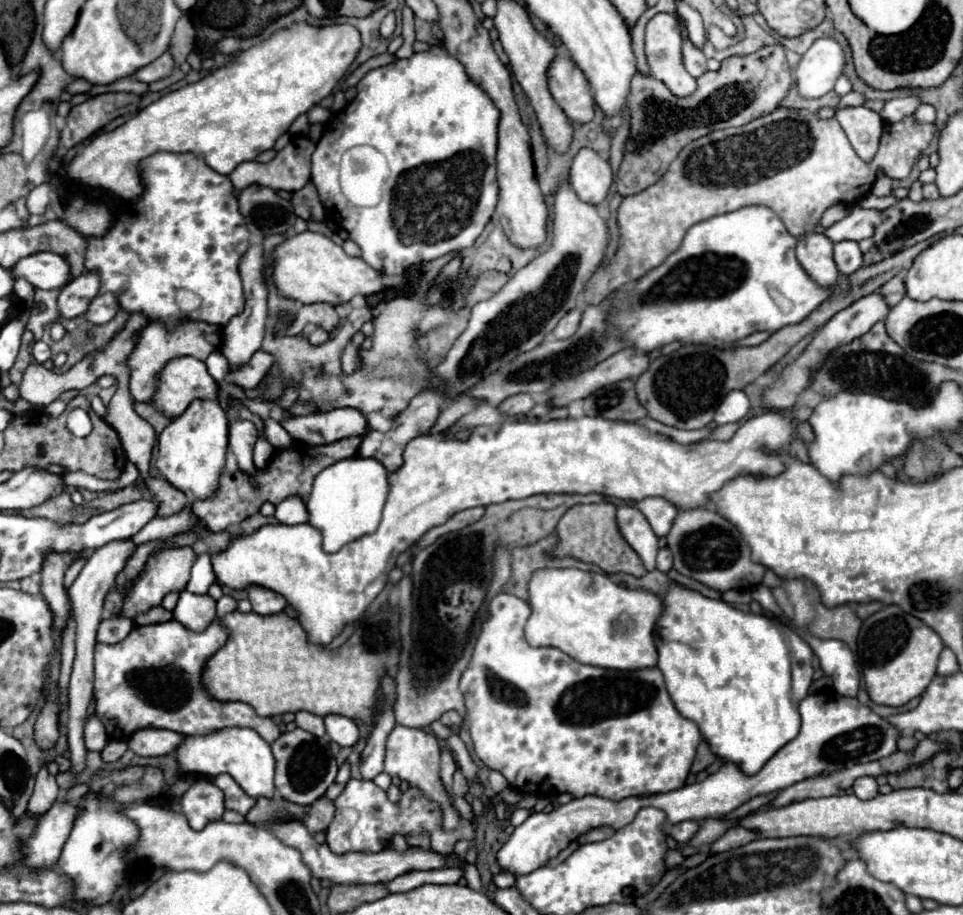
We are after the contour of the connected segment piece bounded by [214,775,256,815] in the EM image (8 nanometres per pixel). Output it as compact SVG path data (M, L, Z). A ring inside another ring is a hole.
M218 775L218 777L214 777L214 783L224 791L226 809L234 809L234 811L246 815L254 807L256 801L250 795L246 795L230 775Z

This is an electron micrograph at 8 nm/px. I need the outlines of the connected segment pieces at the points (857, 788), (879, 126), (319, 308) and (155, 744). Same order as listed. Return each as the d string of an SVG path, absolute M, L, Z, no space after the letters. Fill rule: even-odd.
M858 777L852 785L852 791L860 799L872 799L872 795L878 795L878 783L874 777Z
M850 107L850 109L836 109L836 119L846 131L854 151L864 161L872 159L872 155L878 150L880 135L884 129L882 117L866 107Z
M310 303L310 305L302 305L298 309L298 317L296 321L292 323L292 327L288 327L288 335L298 335L304 325L308 323L314 323L314 325L320 325L324 327L326 331L332 331L338 323L340 323L340 317L338 313L334 311L334 307L330 303Z
M140 729L128 739L128 749L142 757L170 755L184 741L182 733L168 729Z

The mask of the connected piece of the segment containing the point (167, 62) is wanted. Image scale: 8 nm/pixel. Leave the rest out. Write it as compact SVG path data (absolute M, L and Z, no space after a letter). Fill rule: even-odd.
M166 51L162 53L156 61L152 61L150 65L142 67L140 71L134 73L134 77L138 81L144 81L144 83L154 83L158 79L164 79L166 75L172 73L172 67L174 67L174 61L172 61L172 55Z

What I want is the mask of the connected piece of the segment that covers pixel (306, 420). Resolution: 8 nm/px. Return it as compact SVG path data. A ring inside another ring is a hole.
M332 409L280 421L282 427L304 445L328 445L344 437L362 437L370 431L368 419L356 409Z

